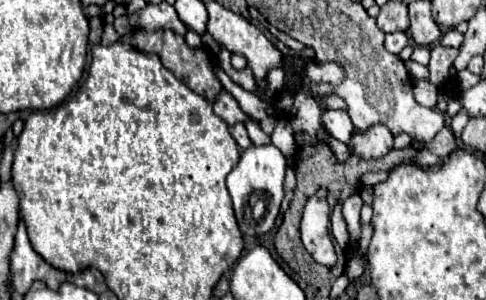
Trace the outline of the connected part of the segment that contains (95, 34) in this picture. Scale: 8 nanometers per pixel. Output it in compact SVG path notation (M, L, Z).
M92 18L90 20L90 44L100 44L100 38L102 38L102 20L100 18Z

